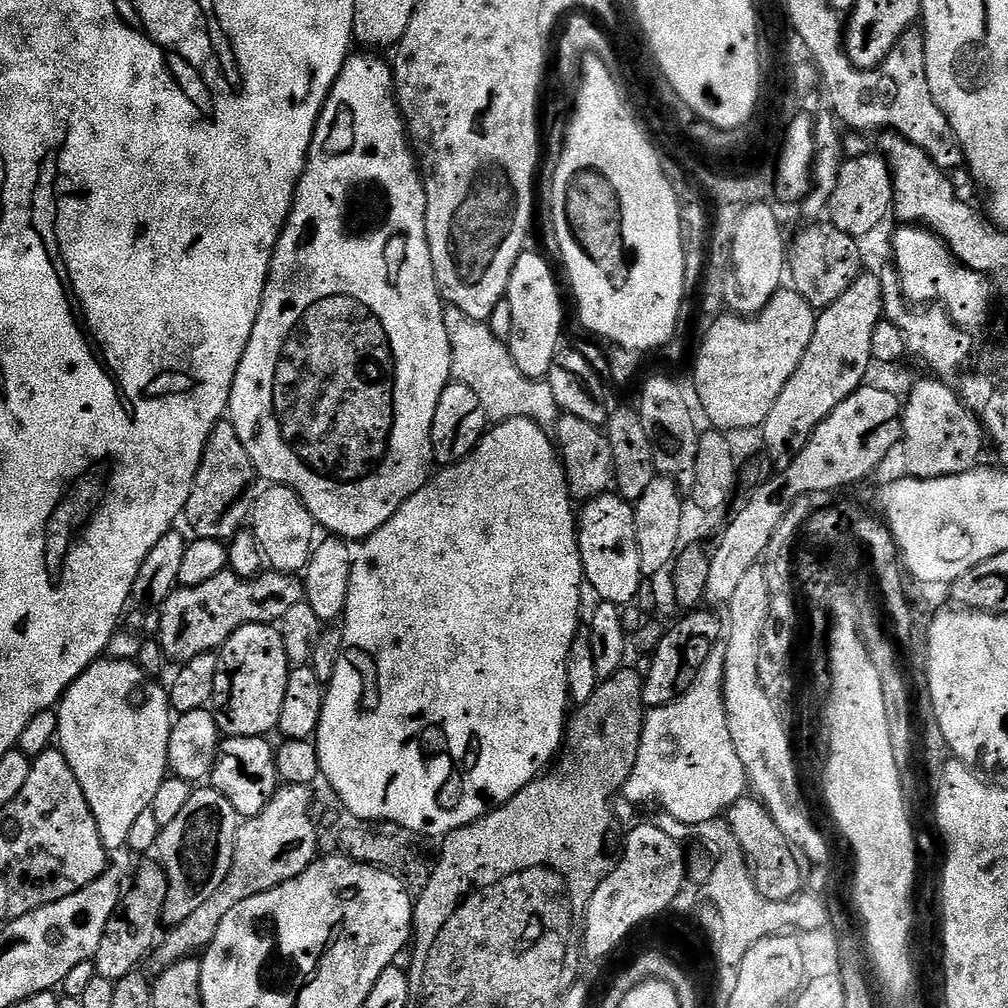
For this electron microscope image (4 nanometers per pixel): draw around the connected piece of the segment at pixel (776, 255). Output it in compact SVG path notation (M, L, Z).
M761 202L758 204L746 204L739 209L738 215L735 219L736 228L732 231L732 263L728 270L728 293L726 294L725 302L727 304L727 311L738 316L756 316L764 307L770 302L770 298L775 292L781 291L783 282L786 280L786 236L784 240L784 232L780 229L780 220L776 217L776 212L771 208L771 203Z

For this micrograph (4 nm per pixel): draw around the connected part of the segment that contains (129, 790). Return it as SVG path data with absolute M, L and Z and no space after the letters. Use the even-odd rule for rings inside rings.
M101 658L87 668L85 672L64 691L60 698L58 711L60 721L58 722L58 747L60 753L66 758L66 762L70 766L70 770L74 770L74 778L78 778L78 786L82 786L82 794L86 794L86 802L90 806L90 810L94 814L94 818L98 822L98 830L102 834L102 842L105 848L115 850L115 848L124 848L128 842L128 835L133 829L134 822L137 821L141 813L147 808L152 807L154 802L154 794L158 794L158 786L162 786L162 782L169 775L168 766L168 747L170 746L170 734L172 733L172 725L174 723L174 713L168 698L168 688L165 685L158 684L155 679L150 678L140 669L136 662L131 660L114 660L111 658Z

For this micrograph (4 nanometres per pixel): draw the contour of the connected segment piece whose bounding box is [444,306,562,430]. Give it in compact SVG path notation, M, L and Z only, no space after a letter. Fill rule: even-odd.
M445 307L444 321L452 347L452 380L470 386L470 390L478 394L478 402L482 402L482 410L486 410L489 421L526 418L536 421L545 430L555 429L562 413L547 379L531 380L522 374L508 352L507 343L496 337L481 321L464 316L462 310Z

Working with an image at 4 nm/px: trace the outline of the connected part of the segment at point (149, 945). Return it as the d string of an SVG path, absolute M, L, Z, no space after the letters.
M159 863L144 864L131 877L131 887L120 899L114 914L108 919L102 942L94 957L96 974L113 982L121 980L126 974L137 971L145 963L146 957L155 949L162 936L162 921L166 906L168 879Z

